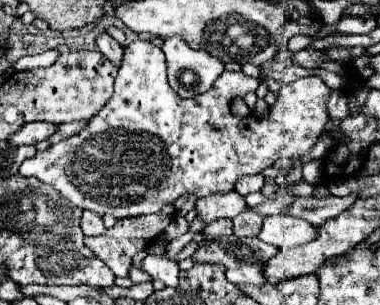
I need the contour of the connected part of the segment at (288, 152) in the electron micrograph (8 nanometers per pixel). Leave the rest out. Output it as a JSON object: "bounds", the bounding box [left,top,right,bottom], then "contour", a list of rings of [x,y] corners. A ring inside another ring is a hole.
{"bounds":[20,41,330,219],"contour":[[[134,41],[124,47],[124,59],[116,77],[114,95],[104,109],[100,109],[100,113],[96,113],[82,131],[50,145],[44,151],[38,151],[32,159],[26,159],[20,165],[20,175],[36,177],[46,185],[52,185],[68,203],[80,209],[88,209],[100,217],[110,213],[116,219],[156,213],[184,193],[204,197],[218,191],[232,191],[240,175],[256,175],[274,165],[280,157],[292,159],[294,155],[308,153],[316,139],[324,133],[328,121],[326,101],[330,97],[330,89],[318,77],[302,77],[284,85],[278,105],[270,109],[268,119],[232,115],[232,101],[236,97],[244,97],[246,93],[254,93],[256,89],[256,77],[248,77],[242,71],[224,71],[210,91],[196,95],[194,99],[182,99],[178,93],[172,93],[172,87],[166,81],[166,61],[162,49],[150,41]]]}

